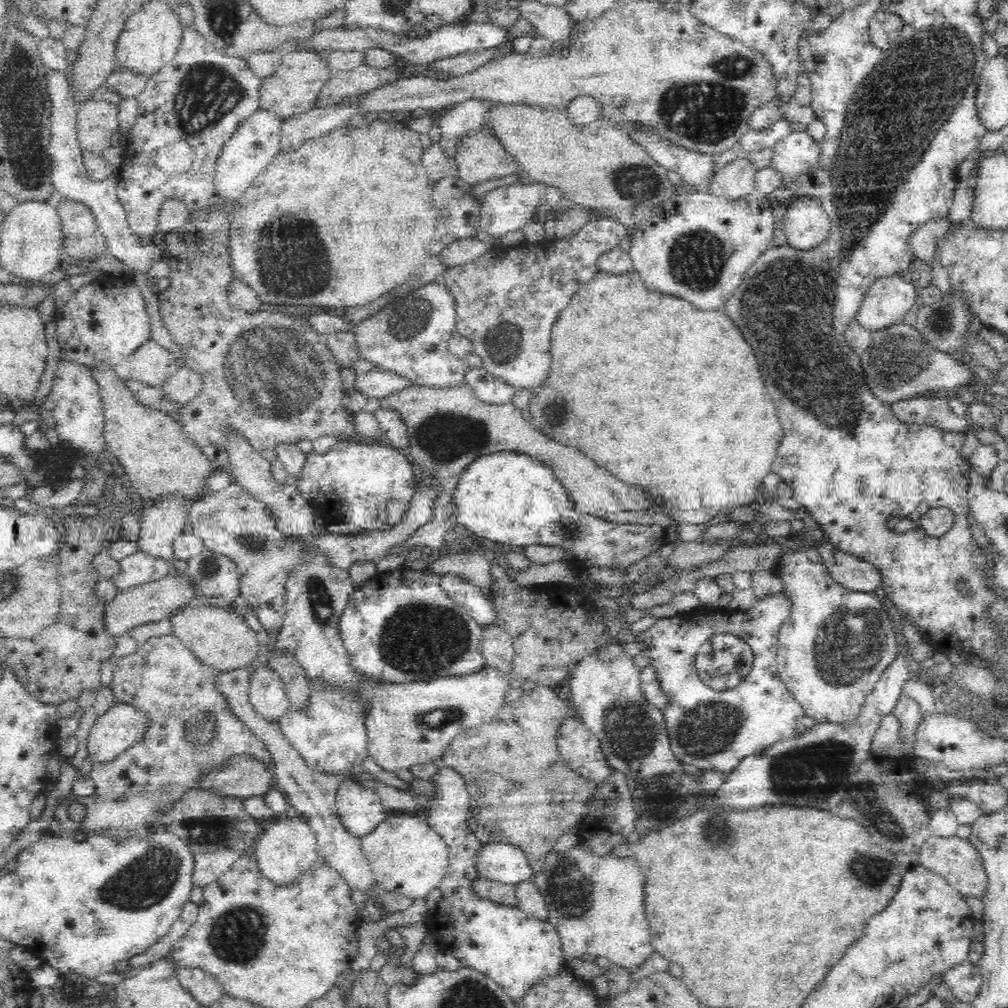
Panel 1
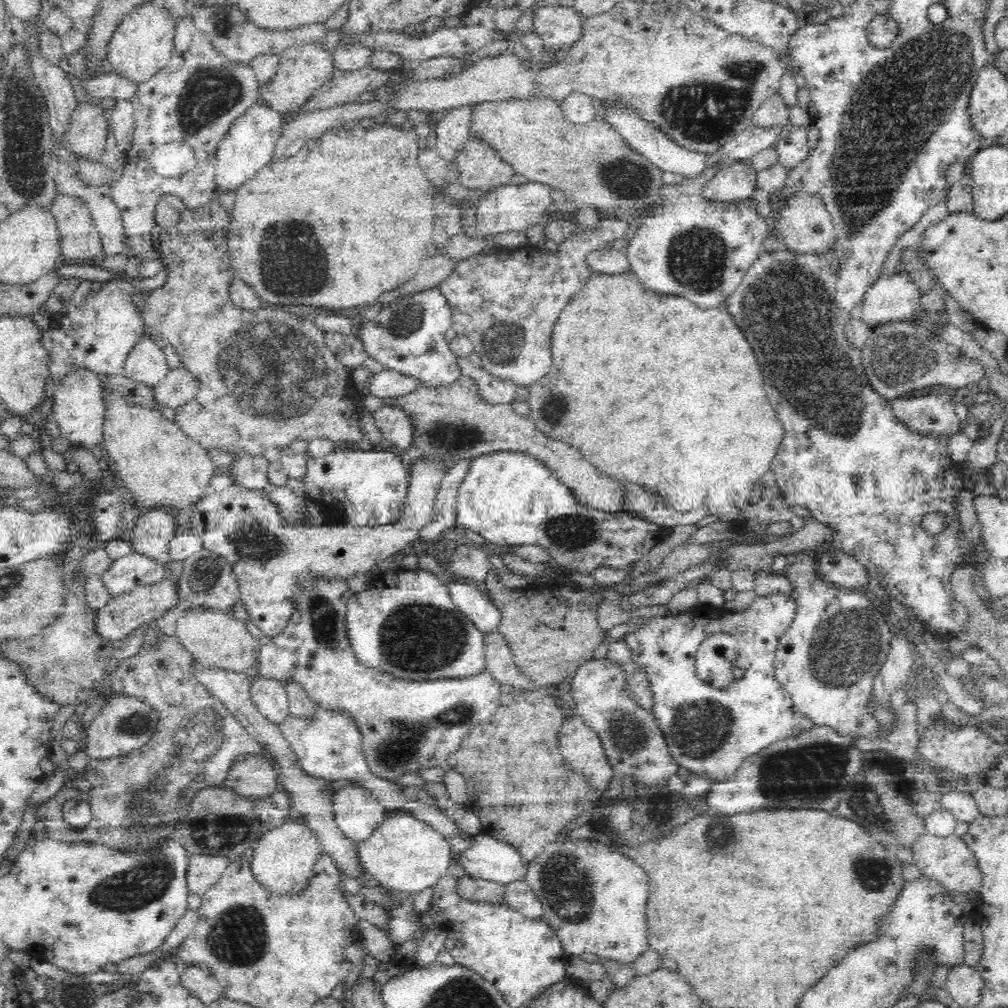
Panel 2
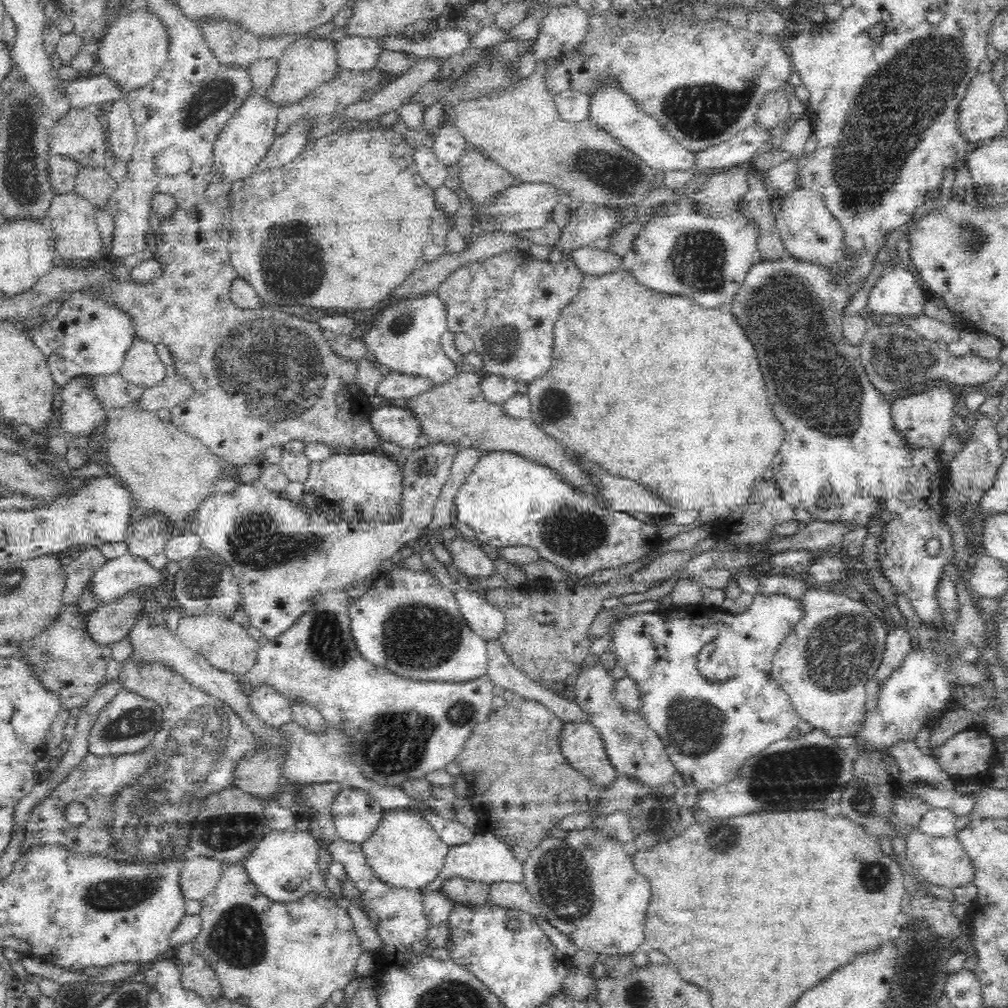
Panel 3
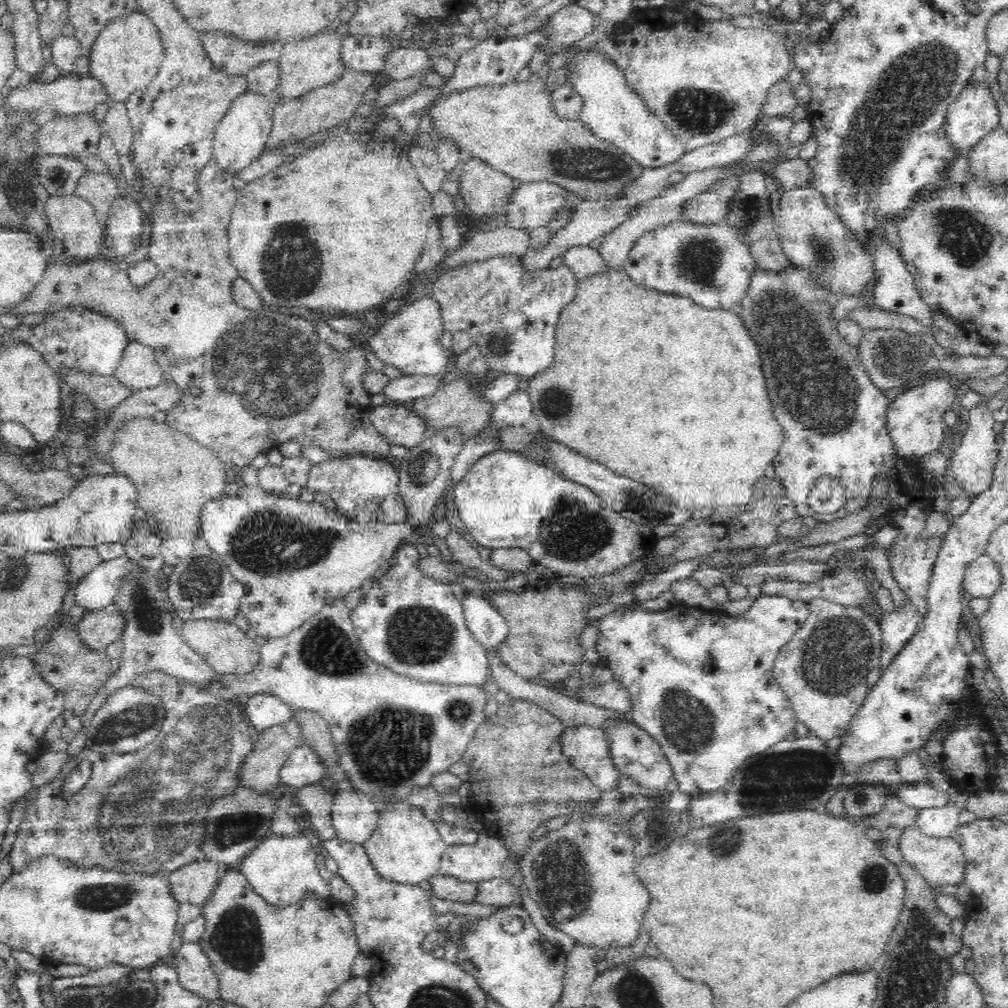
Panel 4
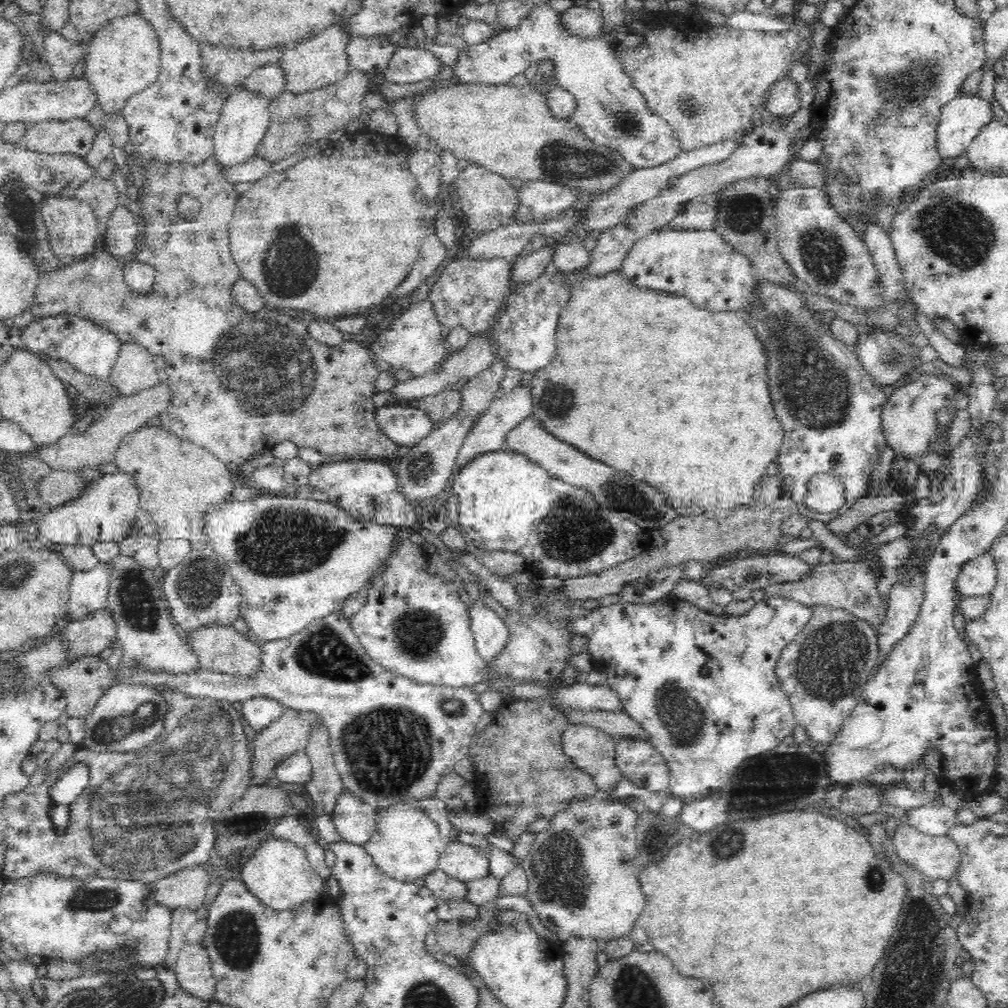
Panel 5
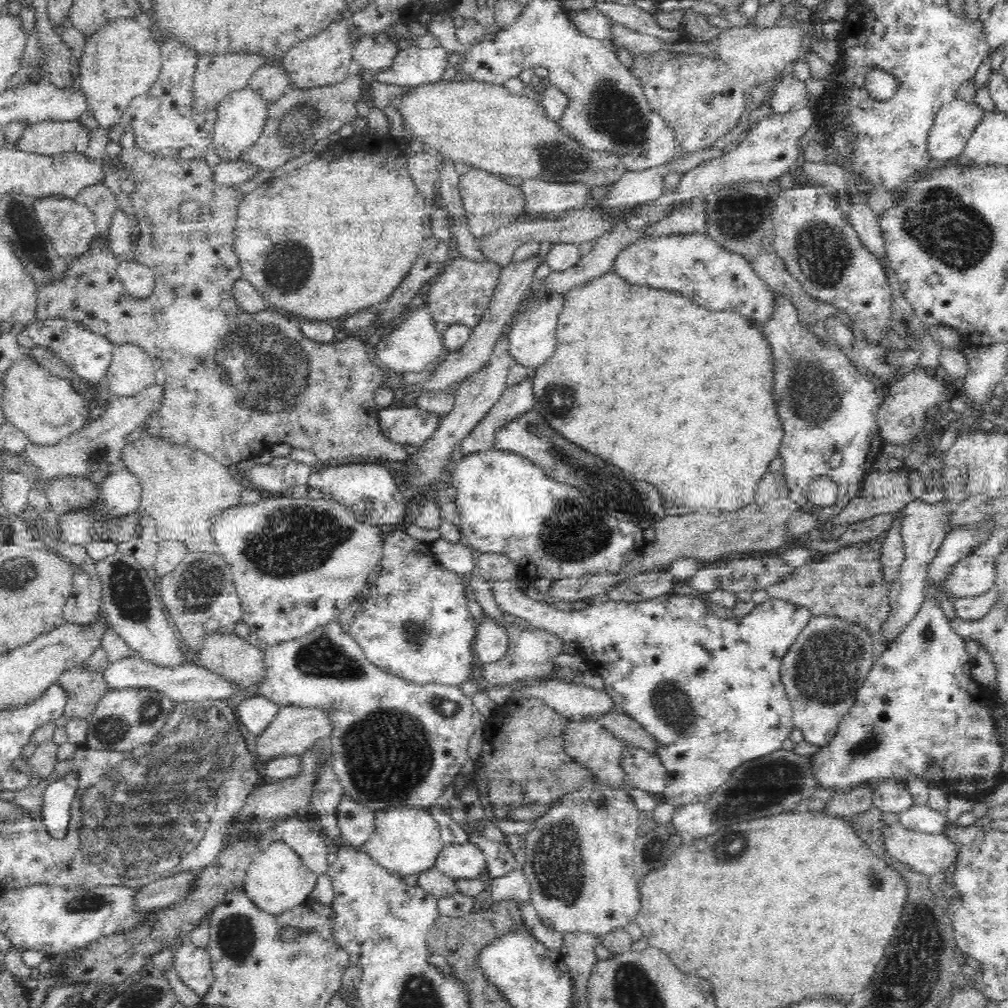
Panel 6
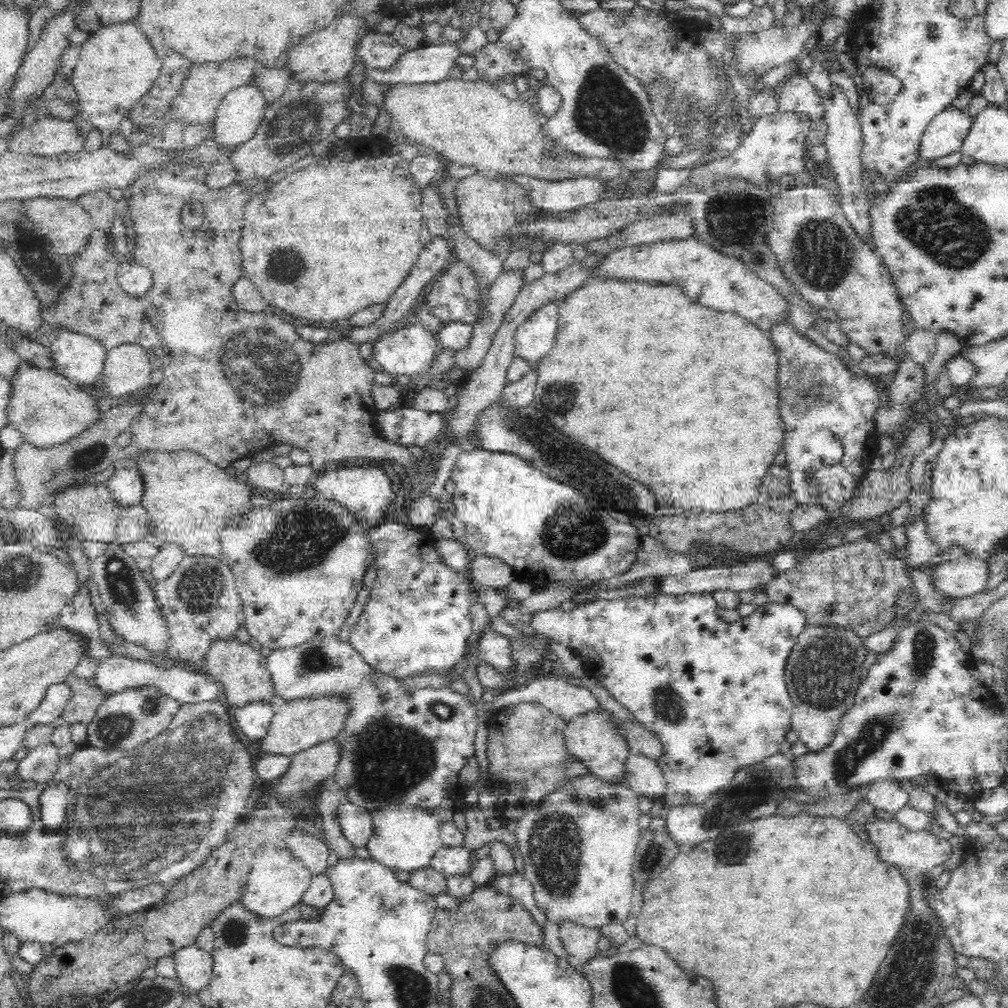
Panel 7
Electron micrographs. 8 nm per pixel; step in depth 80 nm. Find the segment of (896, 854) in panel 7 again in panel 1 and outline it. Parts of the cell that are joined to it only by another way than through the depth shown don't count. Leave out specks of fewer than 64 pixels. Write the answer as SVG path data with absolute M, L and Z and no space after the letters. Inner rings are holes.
M957 835L950 838L931 836L919 852L919 865L946 878L948 883L964 896L982 899L986 895L988 876L984 868L984 859L967 839L962 839Z

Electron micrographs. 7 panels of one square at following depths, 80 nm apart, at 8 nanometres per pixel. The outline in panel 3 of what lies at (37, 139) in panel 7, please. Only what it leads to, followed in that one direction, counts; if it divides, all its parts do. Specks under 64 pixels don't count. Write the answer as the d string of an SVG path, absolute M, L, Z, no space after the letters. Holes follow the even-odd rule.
M74 107L65 118L62 118L59 124L54 125L49 130L53 154L68 156L82 166L94 166L95 168L105 166L107 130L104 118L96 111L95 107Z

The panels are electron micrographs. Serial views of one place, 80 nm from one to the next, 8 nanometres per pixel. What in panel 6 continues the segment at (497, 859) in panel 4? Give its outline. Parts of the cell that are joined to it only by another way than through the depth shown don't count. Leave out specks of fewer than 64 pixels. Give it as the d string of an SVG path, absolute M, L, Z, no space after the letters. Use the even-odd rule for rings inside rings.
M472 843L445 845L436 860L440 872L453 879L472 879L487 868L484 853Z

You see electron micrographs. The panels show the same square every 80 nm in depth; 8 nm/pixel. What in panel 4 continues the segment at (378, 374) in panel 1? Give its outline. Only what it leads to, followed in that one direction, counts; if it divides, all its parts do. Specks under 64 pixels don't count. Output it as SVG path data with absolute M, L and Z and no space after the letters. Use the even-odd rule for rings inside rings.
M401 375L390 379L382 389L387 403L409 404L415 398L431 395L450 379L440 380L437 376Z

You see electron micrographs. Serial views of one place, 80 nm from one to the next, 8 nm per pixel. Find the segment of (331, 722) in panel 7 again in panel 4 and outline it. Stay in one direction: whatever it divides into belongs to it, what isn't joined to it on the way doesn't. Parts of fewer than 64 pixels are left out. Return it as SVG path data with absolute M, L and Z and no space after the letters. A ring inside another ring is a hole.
M291 718L284 725L256 733L254 748L244 757L243 763L237 772L238 786L260 794L277 792L276 785L282 783L280 778L282 765L288 760L289 754L302 741L302 731L296 723L296 718Z

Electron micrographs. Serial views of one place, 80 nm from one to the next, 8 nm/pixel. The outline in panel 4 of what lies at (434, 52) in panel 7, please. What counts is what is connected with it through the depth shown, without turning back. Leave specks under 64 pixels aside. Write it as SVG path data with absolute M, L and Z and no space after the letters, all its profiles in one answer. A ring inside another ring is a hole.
M414 44L396 46L390 51L384 62L382 70L389 74L391 80L405 79L416 73L429 74L432 72L432 60L424 50Z

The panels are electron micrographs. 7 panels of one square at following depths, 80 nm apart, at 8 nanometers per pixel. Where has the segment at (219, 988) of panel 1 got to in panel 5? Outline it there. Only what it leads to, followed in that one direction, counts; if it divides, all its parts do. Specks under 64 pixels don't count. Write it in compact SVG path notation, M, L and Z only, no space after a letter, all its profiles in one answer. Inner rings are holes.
M186 942L175 965L181 987L196 998L214 1001L217 978L203 944Z

